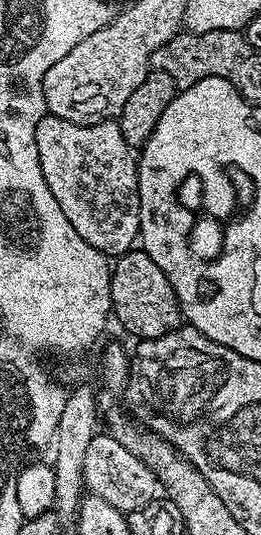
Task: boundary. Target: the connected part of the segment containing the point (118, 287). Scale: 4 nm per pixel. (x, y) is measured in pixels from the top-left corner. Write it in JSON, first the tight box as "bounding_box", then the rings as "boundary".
{"bounding_box":[109,247,182,341],"boundary":[[[134,247],[112,262],[109,286],[112,316],[115,321],[117,317],[118,323],[133,336],[133,339],[150,341],[167,335],[182,324],[181,308],[167,275],[159,271],[155,261],[145,254],[144,249]]]}

